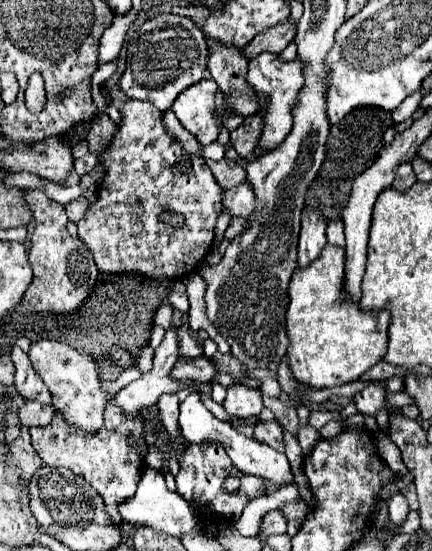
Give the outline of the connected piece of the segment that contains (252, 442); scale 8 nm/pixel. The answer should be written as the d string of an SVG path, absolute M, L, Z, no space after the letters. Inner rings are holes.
M193 392L189 394L183 402L181 402L181 414L179 414L179 426L183 430L183 438L189 442L189 444L199 444L199 442L217 442L221 444L227 454L231 456L233 464L243 472L243 474L253 474L253 476L259 476L263 480L269 480L277 486L281 484L289 484L293 482L293 474L291 474L291 468L289 468L289 462L287 462L287 456L283 452L275 452L273 448L269 448L267 444L261 444L257 442L255 438L249 438L245 434L241 434L239 430L235 430L231 424L227 422L221 422L217 420L201 402L199 398L199 392Z

